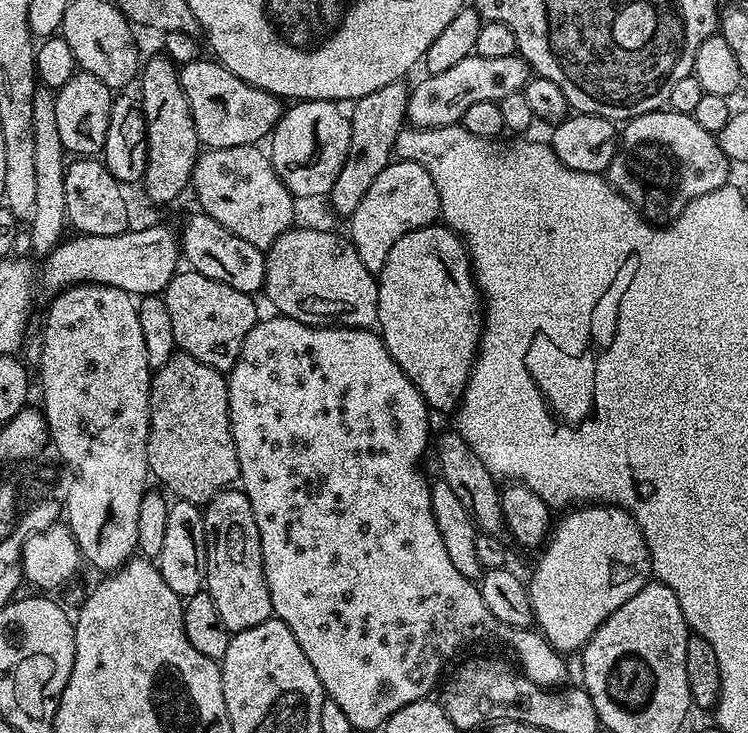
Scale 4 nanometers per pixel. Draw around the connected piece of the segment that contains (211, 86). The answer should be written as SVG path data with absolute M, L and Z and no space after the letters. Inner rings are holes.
M201 58L190 62L179 69L179 74L182 90L186 94L186 102L190 102L190 114L194 114L194 130L198 130L198 138L205 149L246 146L247 144L259 145L260 139L263 136L265 139L280 120L281 97L247 84L215 59Z

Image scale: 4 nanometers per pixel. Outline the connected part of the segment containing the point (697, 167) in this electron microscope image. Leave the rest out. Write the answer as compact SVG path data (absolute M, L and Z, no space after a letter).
M661 110L627 121L622 128L622 146L610 162L606 179L635 206L645 220L663 226L682 214L684 207L710 190L729 183L730 161L713 133L702 130L691 114Z

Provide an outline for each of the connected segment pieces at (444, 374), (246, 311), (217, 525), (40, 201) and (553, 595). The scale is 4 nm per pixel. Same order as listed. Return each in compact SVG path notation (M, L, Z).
M443 223L429 224L394 242L390 254L386 254L386 266L378 274L378 335L384 339L386 350L398 362L398 366L414 382L414 386L428 403L429 409L455 409L460 395L476 361L476 350L480 346L480 334L484 326L482 297L472 275L472 262L464 241Z
M191 270L177 271L162 293L166 310L170 310L170 323L174 325L174 338L179 351L206 362L214 370L229 373L240 360L242 342L256 325L256 304L247 292L234 290L214 278L206 278Z
M239 487L225 488L213 500L203 505L202 511L208 547L204 583L210 598L214 598L218 618L222 618L230 634L250 630L250 626L258 626L258 622L273 619L270 590L266 586L262 566L258 522L254 522L250 498L246 498L246 494Z
M43 86L37 87L31 115L34 121L34 166L35 178L37 179L37 201L35 203L35 214L31 218L28 231L31 234L32 253L38 258L47 256L56 248L56 245L63 239L64 233L62 232L67 225L64 178L66 153L58 135L54 100L55 93L51 89Z
M597 502L573 507L561 516L526 583L535 627L557 651L569 654L575 648L583 649L596 628L622 602L630 602L653 579L653 574L642 530L626 510Z

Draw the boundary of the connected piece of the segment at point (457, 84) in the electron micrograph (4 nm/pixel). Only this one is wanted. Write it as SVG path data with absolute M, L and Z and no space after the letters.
M475 54L462 58L442 74L428 74L408 93L407 123L414 128L441 128L460 124L470 106L487 100L499 101L506 94L521 91L530 79L530 69L520 55L506 58L482 58Z

